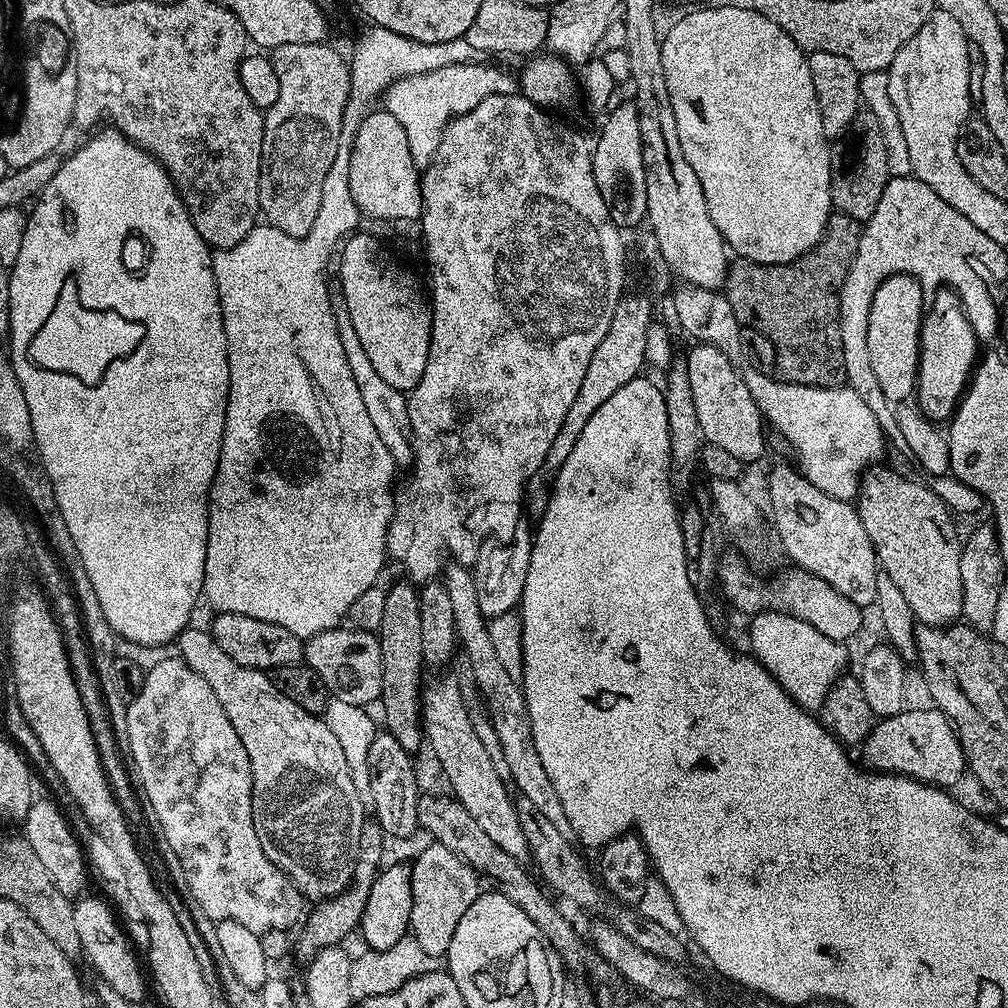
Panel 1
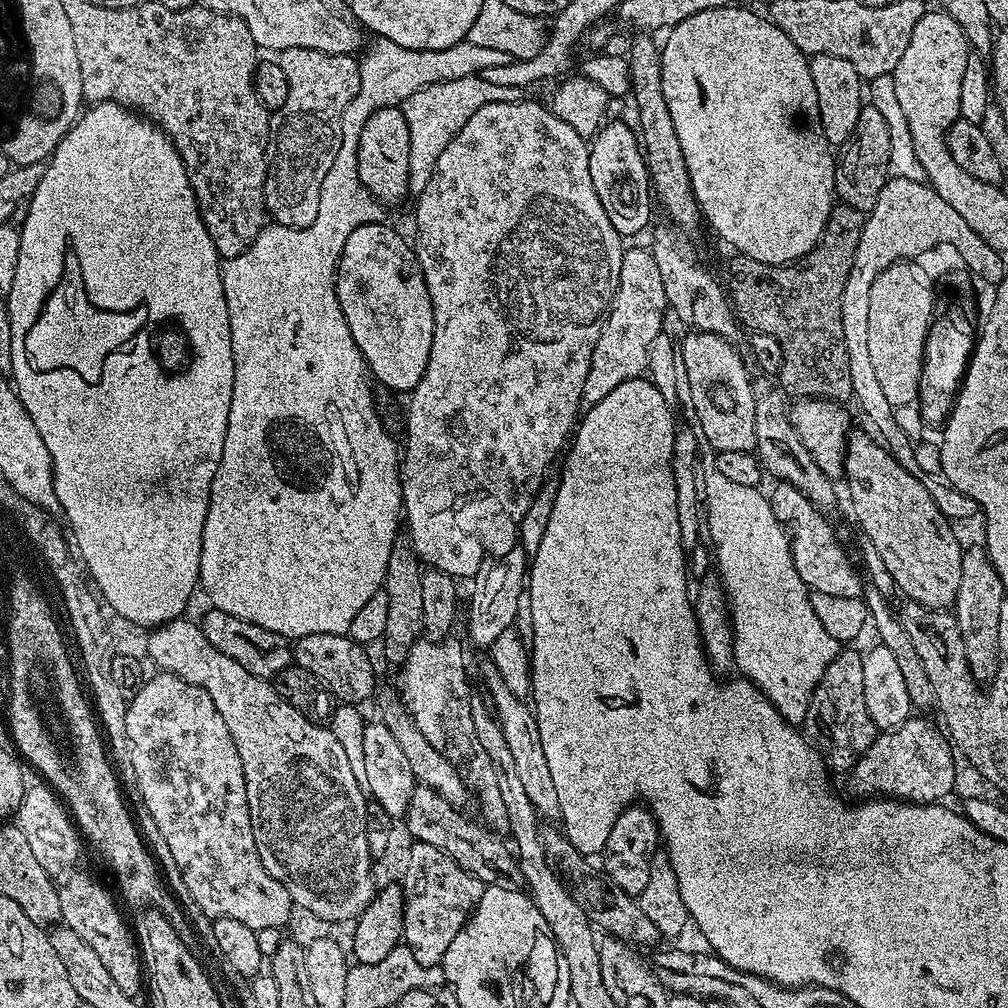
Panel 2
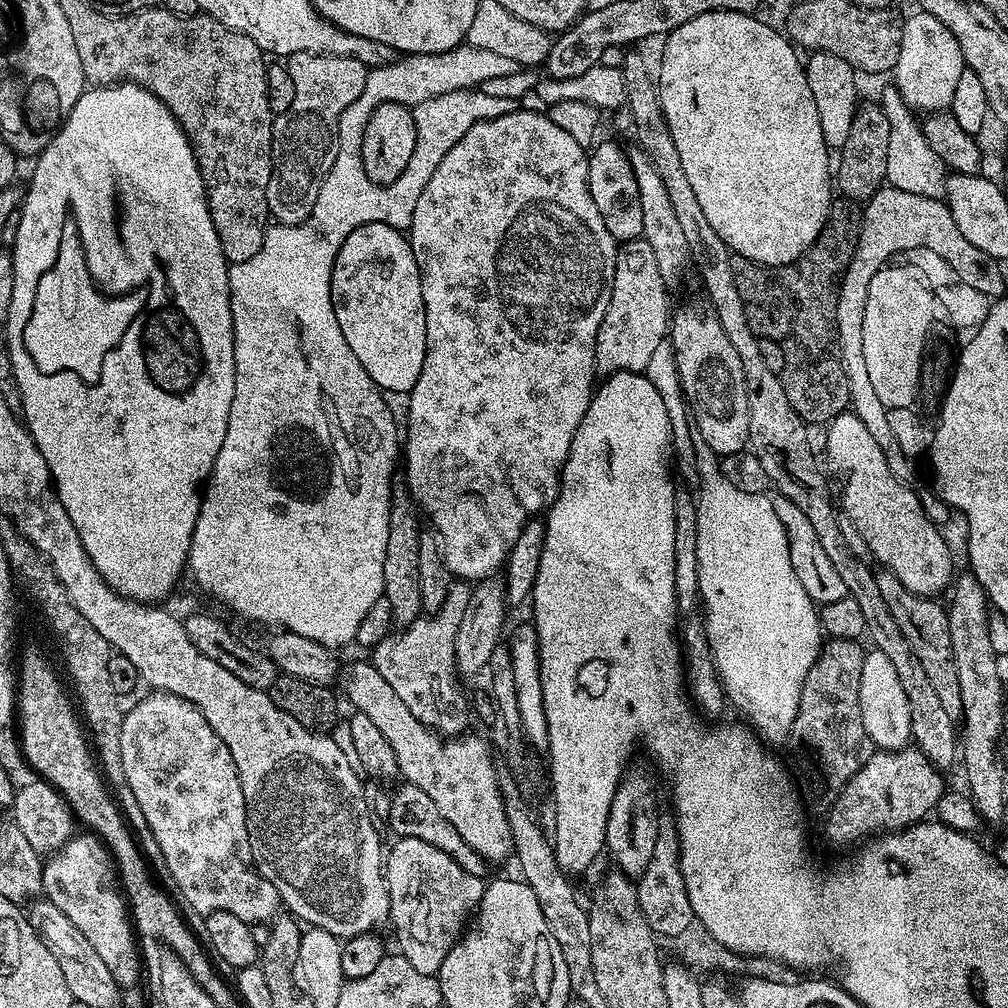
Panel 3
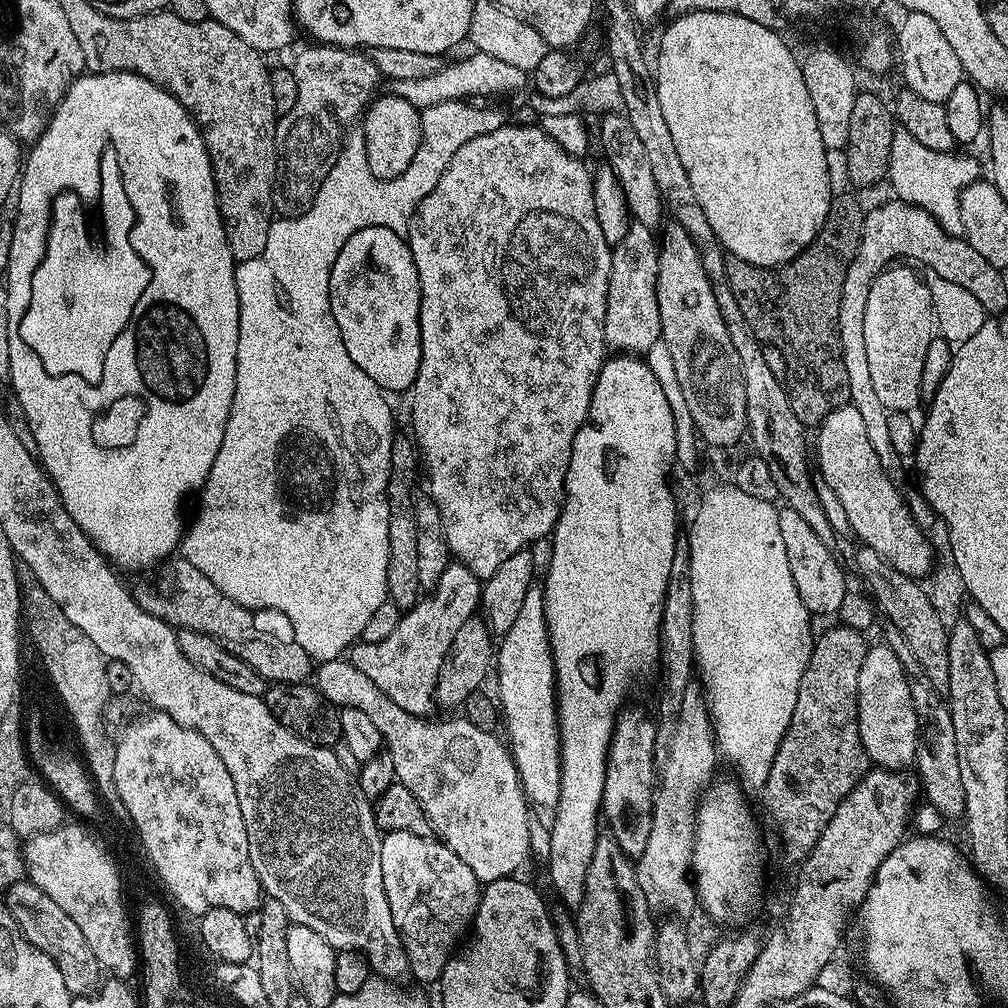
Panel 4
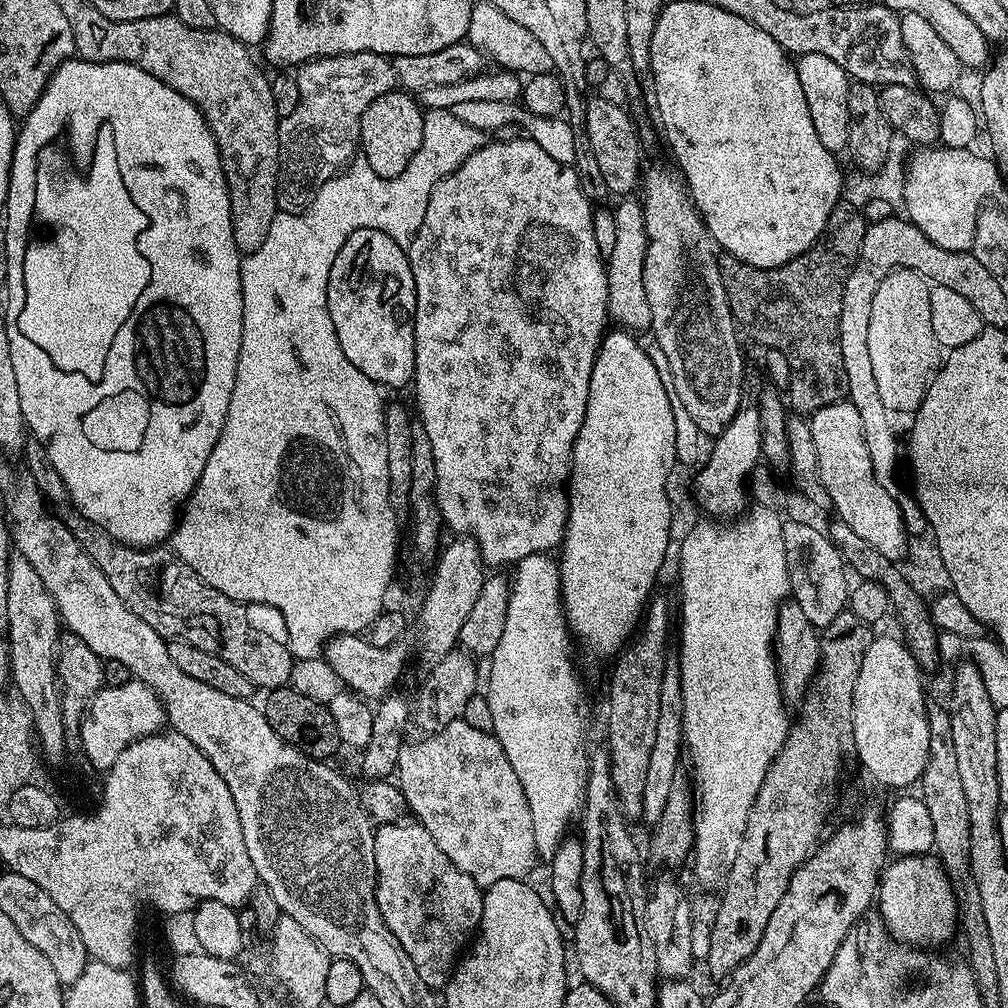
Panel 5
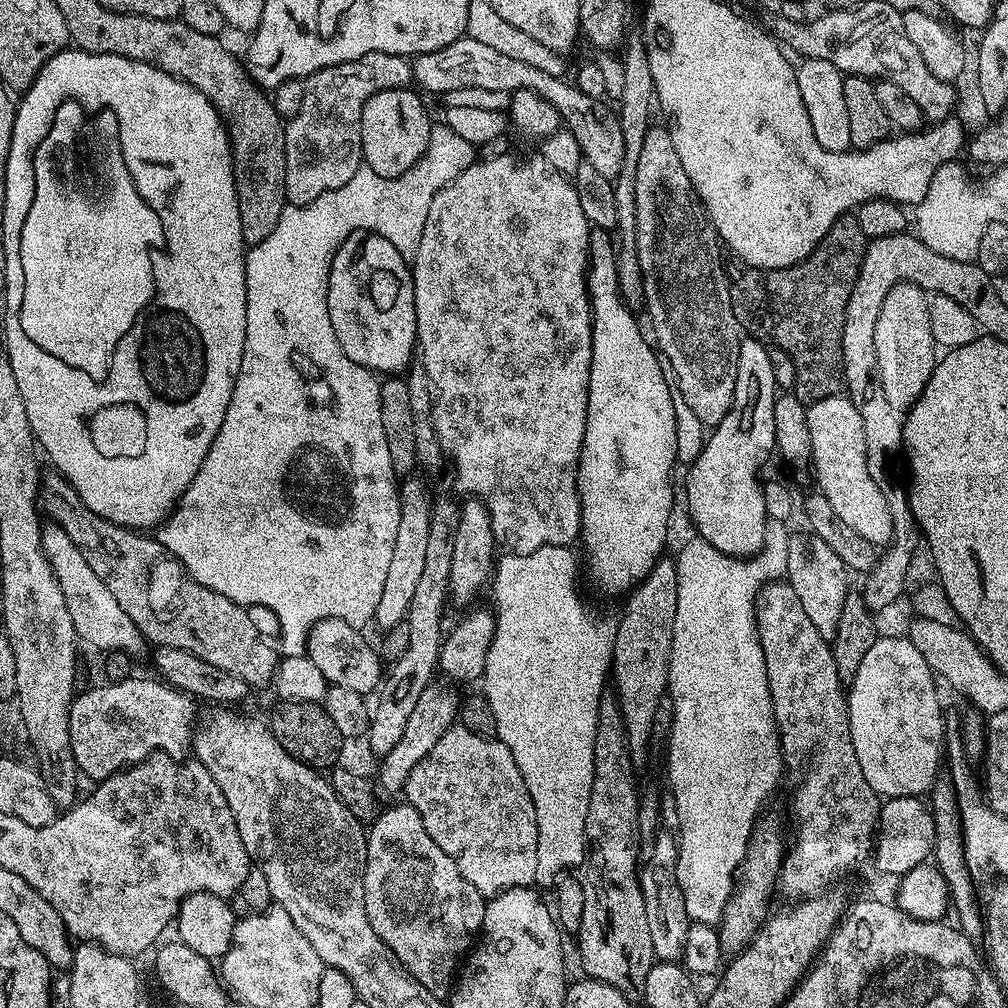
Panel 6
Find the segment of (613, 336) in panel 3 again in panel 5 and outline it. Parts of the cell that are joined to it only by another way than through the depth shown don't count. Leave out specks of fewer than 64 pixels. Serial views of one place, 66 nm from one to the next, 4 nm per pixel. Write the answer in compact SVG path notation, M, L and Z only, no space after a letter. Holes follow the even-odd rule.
M634 196L623 197L614 208L616 244L608 250L605 268L607 270L607 300L609 317L620 323L623 329L639 332L649 329L650 302L647 301L645 288L645 258L648 235L645 230L643 203Z

